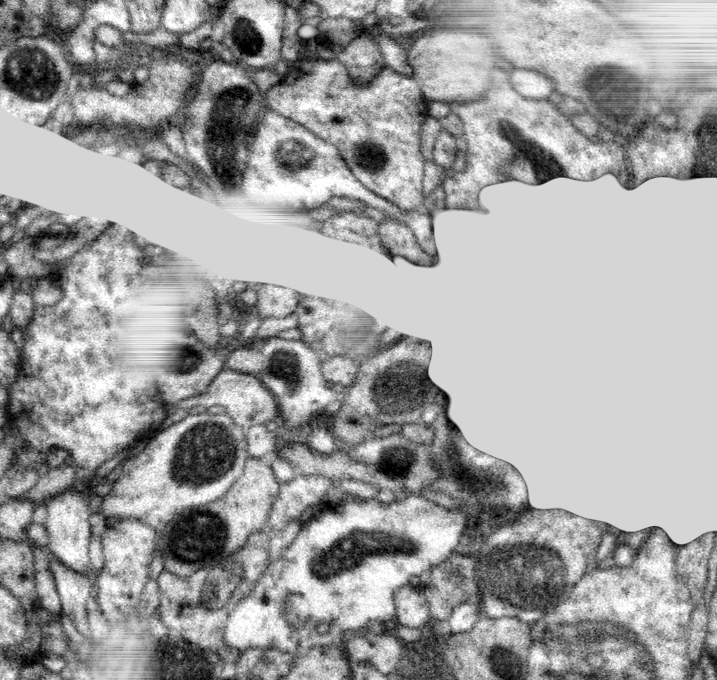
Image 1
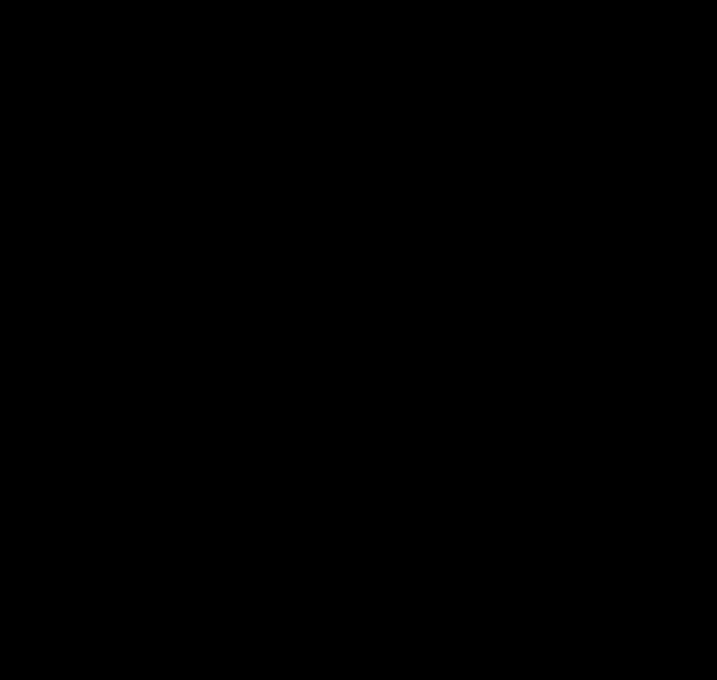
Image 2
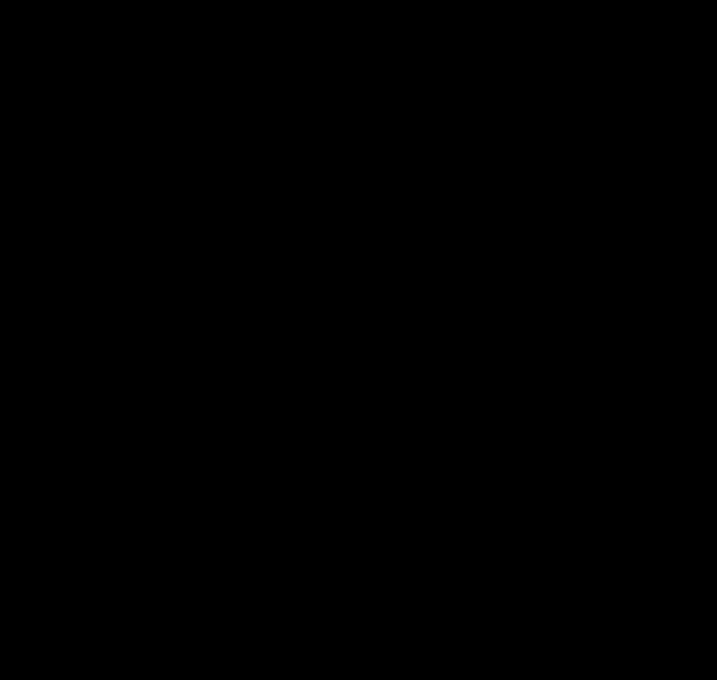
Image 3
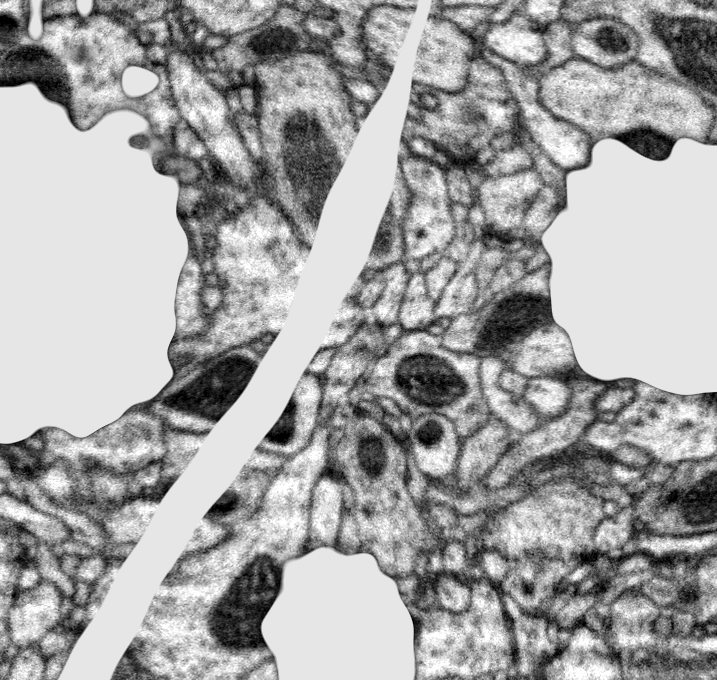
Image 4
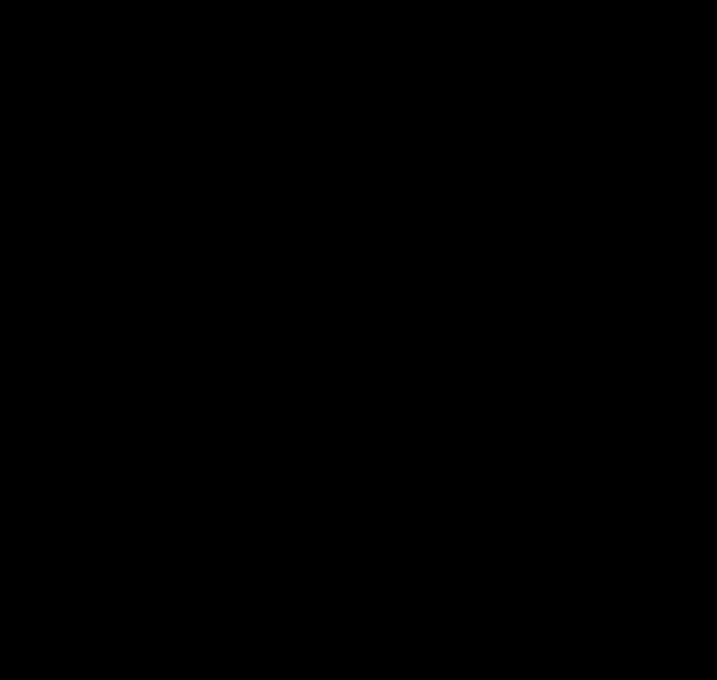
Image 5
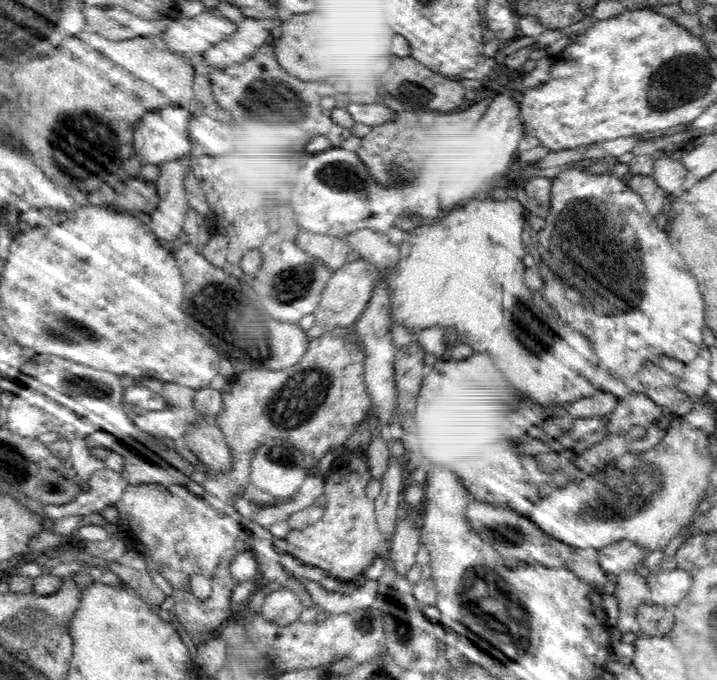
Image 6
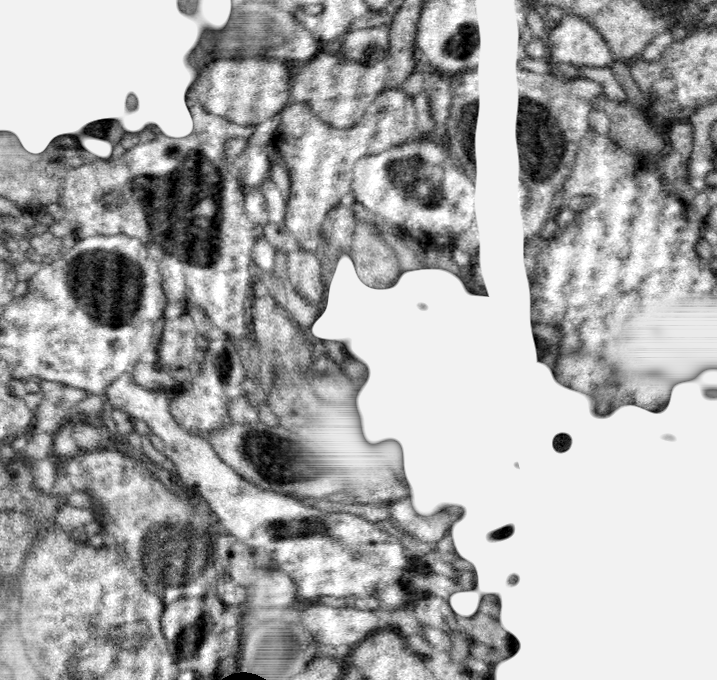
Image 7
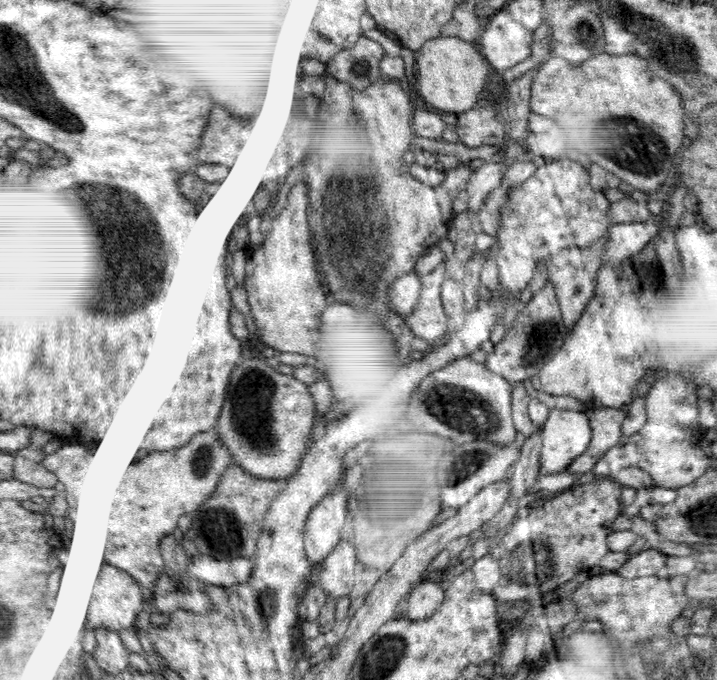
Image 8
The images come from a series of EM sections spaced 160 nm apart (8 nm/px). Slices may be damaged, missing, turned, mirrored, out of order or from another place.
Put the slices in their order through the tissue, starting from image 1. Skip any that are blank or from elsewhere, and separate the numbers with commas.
1, 7, 8, 4, 6

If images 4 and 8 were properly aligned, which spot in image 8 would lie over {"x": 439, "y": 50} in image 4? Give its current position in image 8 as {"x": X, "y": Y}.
{"x": 457, "y": 64}

